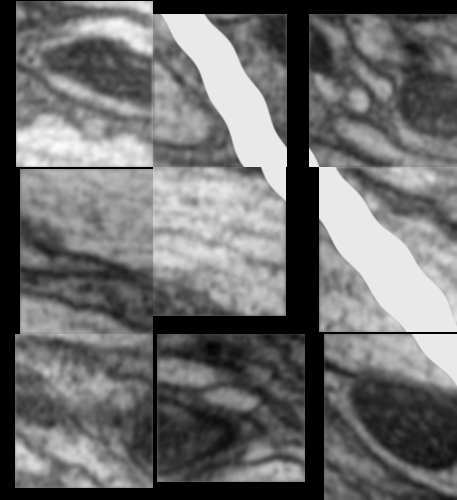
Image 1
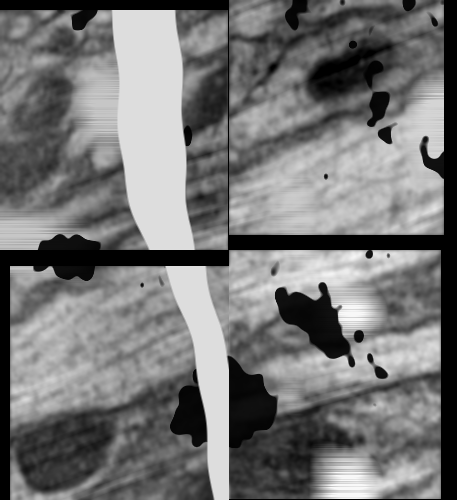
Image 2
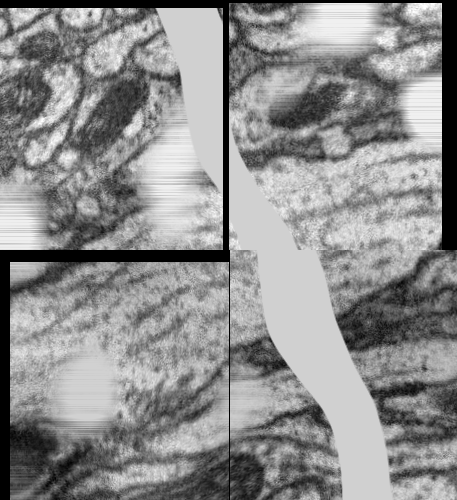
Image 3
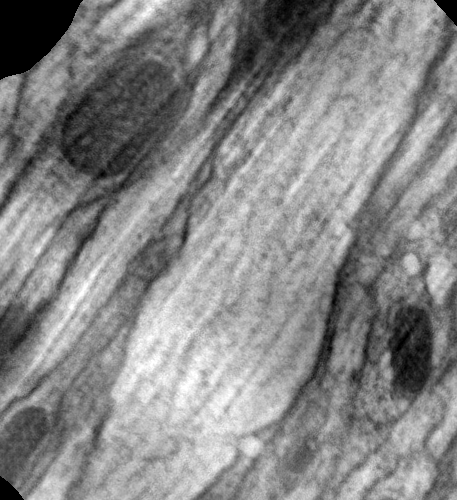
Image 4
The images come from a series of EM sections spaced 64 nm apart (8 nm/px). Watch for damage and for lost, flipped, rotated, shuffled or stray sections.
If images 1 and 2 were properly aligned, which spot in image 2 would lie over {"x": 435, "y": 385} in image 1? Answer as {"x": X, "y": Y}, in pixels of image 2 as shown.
{"x": 34, "y": 414}

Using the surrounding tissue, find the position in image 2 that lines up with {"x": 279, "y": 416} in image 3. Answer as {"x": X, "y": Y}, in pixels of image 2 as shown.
{"x": 365, "y": 389}

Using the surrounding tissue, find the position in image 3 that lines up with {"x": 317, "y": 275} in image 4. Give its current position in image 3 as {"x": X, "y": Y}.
{"x": 133, "y": 239}

